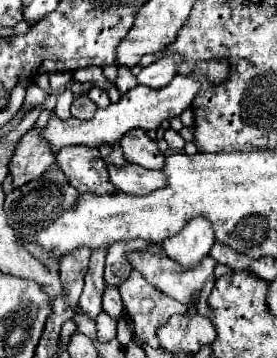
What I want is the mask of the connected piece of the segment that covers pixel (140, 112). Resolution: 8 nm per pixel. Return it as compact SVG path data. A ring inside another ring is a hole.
M207 61L207 63L199 63L199 69L197 69L197 73L193 77L175 75L173 81L167 87L159 89L159 91L147 89L143 85L137 85L127 95L123 95L119 103L111 103L105 109L97 109L95 117L93 119L87 119L87 121L73 119L73 117L67 119L67 121L61 121L57 115L53 115L47 121L47 125L41 129L41 135L51 145L51 151L53 153L59 153L59 149L69 147L69 145L101 147L105 143L115 143L115 141L119 141L131 129L143 129L143 131L159 129L161 121L179 117L191 105L193 97L199 91L199 81L195 81L197 75L207 75L213 83L225 81L225 77L227 77L227 61Z

